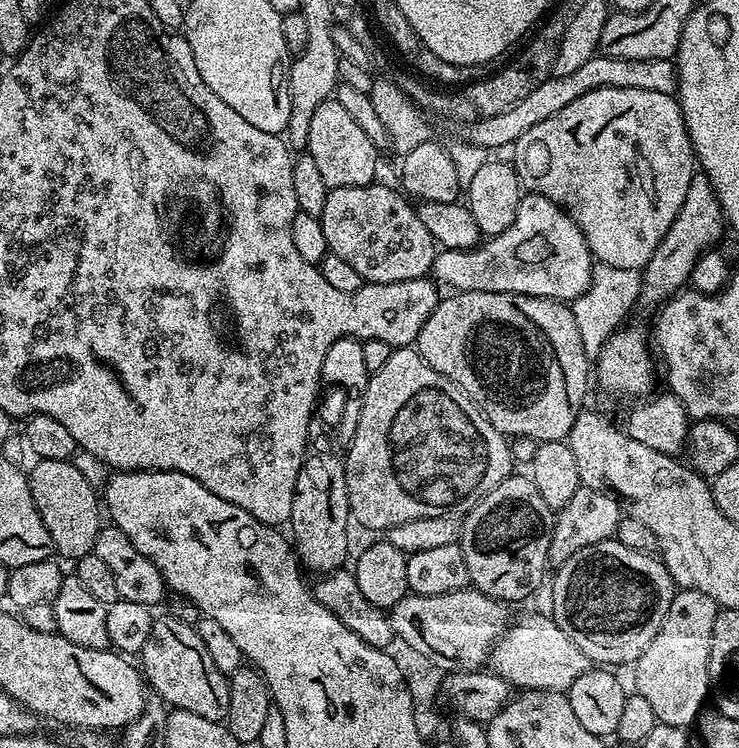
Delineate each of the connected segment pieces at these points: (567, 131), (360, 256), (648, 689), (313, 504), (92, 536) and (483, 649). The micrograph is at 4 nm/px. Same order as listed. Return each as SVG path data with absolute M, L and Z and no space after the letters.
M590 90L590 94L574 98L566 110L550 114L538 126L530 126L511 152L510 160L521 185L529 193L550 198L550 202L564 209L582 230L588 249L599 263L623 270L642 270L647 266L666 230L678 218L678 210L686 202L686 190L690 190L690 182L698 171L680 101L675 95L658 94L658 90Z
M380 183L329 188L320 215L328 251L350 262L369 284L425 279L436 260L436 240L422 226L409 197Z
M682 588L670 602L670 610L650 646L634 665L635 691L654 709L657 721L683 730L695 725L697 716L710 696L710 638L714 638L714 618L718 605L714 598L698 594L698 590Z
M328 390L319 397L318 407L308 427L308 448L304 451L302 470L298 470L298 482L294 482L290 540L294 545L297 561L305 569L308 567L310 571L316 572L315 574L334 572L349 563L350 513L344 461L341 453L336 453L332 436L328 433L328 428L337 427L340 411L346 406L348 399L340 390Z
M44 459L34 466L28 472L31 497L50 534L55 553L61 559L70 558L69 561L74 562L95 549L97 534L102 527L102 508L97 489L84 478L73 461Z
M471 586L450 594L409 594L387 609L392 635L414 646L442 673L479 672L489 663L492 648L510 623L501 601L482 594Z

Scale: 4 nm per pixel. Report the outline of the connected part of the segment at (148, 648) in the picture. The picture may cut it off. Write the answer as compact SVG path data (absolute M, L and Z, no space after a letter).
M169 615L163 619L153 619L150 638L146 638L146 646L138 654L145 681L155 695L163 698L165 705L173 709L190 710L190 714L202 714L202 718L224 722L227 718L224 691L228 689L229 677L218 670L218 666L214 666L193 625L178 622Z

